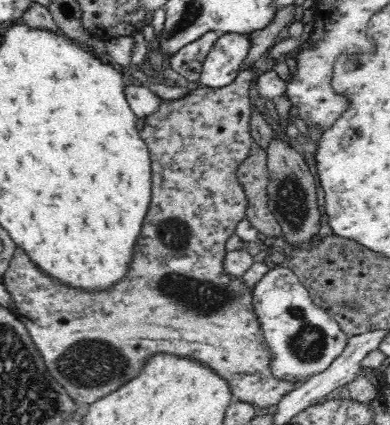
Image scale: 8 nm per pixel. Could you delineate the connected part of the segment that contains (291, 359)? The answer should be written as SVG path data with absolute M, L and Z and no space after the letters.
M279 266L269 270L255 286L251 302L262 330L263 345L265 350L269 351L267 364L274 379L301 385L313 375L326 371L326 368L342 355L349 335L344 333L340 324L332 319L325 309L319 308L313 302L309 292L291 269Z

